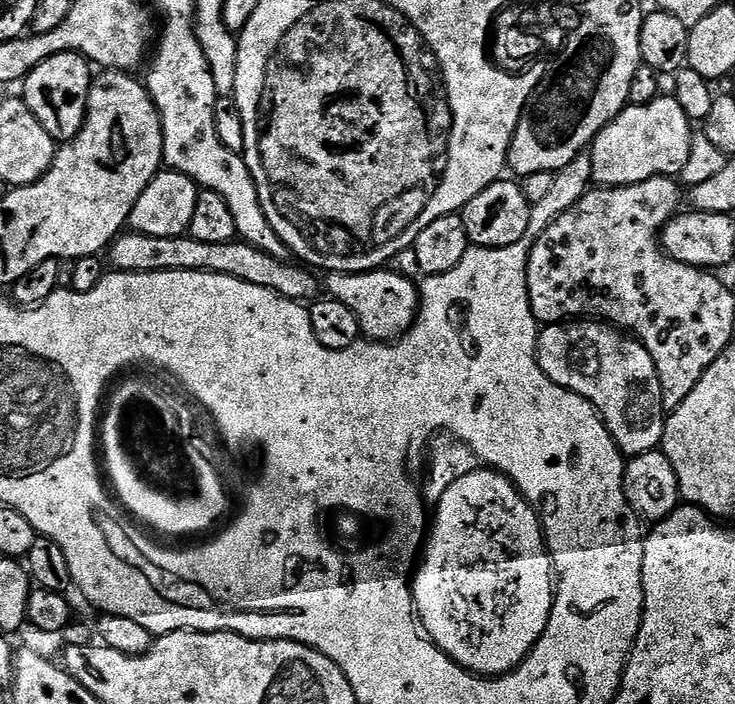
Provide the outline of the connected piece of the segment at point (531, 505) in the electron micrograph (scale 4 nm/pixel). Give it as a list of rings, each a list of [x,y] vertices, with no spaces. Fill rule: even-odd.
[[[498,464],[498,476],[510,486],[510,488],[516,488],[516,494],[518,498],[524,502],[524,506],[532,512],[534,516],[534,522],[536,522],[536,528],[538,528],[538,538],[540,538],[540,546],[542,546],[542,554],[546,558],[546,566],[548,566],[548,594],[550,594],[550,604],[548,604],[548,614],[546,614],[546,620],[540,628],[540,632],[536,632],[536,638],[532,640],[534,644],[530,646],[528,654],[520,660],[520,664],[514,668],[514,666],[508,666],[504,670],[496,670],[496,672],[488,672],[488,670],[480,670],[480,668],[472,668],[464,662],[460,662],[456,656],[452,656],[436,638],[434,634],[428,630],[422,614],[420,614],[420,608],[418,608],[418,600],[414,598],[414,594],[410,592],[408,588],[408,616],[412,616],[412,632],[416,632],[416,640],[424,640],[424,644],[428,644],[428,648],[432,648],[432,652],[440,652],[440,656],[444,656],[444,660],[448,660],[448,664],[452,664],[452,668],[460,668],[460,672],[464,672],[464,676],[468,676],[468,680],[480,680],[480,684],[500,684],[500,680],[508,680],[508,676],[516,676],[516,672],[520,672],[520,668],[524,668],[524,664],[528,664],[528,660],[532,660],[532,656],[536,656],[536,648],[540,648],[540,644],[544,644],[544,636],[548,636],[548,628],[552,628],[552,616],[556,616],[556,604],[560,604],[560,584],[564,584],[564,572],[560,572],[560,564],[556,564],[556,552],[552,552],[552,536],[548,536],[548,516],[544,516],[544,508],[548,508],[548,492],[524,492],[524,488],[520,488],[520,480],[516,480],[516,476],[512,476],[512,472],[504,472],[504,468],[500,468]]]

